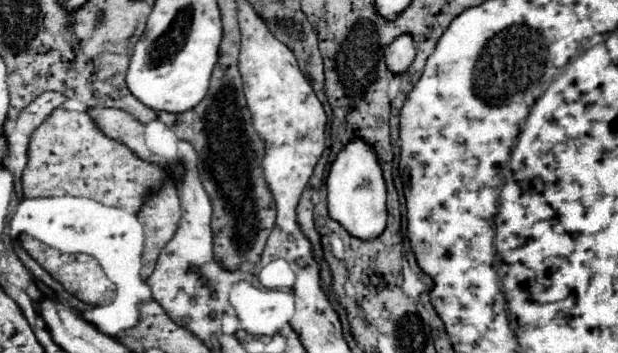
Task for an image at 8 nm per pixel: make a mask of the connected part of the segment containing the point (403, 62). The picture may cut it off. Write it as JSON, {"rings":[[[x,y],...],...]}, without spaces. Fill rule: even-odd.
{"rings":[[[409,33],[399,35],[387,49],[385,49],[385,61],[389,71],[403,73],[409,69],[409,65],[415,59],[415,41]]]}

